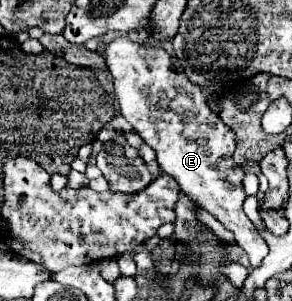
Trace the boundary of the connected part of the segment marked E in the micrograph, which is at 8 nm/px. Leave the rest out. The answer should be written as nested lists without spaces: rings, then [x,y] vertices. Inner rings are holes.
[[[119,36],[105,44],[105,62],[115,82],[115,94],[123,118],[157,152],[159,168],[171,174],[181,192],[199,208],[215,216],[237,238],[253,266],[267,256],[267,244],[243,212],[243,166],[235,164],[235,132],[211,110],[203,90],[183,70],[173,68],[173,58],[163,50],[149,50],[145,44]]]

